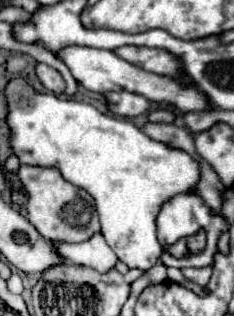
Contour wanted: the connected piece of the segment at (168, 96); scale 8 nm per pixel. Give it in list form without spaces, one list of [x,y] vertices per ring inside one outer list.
[[[69,45],[63,47],[61,51],[55,53],[71,71],[71,75],[75,77],[75,81],[79,85],[83,85],[89,91],[95,93],[107,93],[107,91],[131,91],[131,93],[139,93],[143,97],[147,97],[149,101],[157,101],[157,103],[171,103],[175,105],[179,111],[187,113],[187,111],[205,111],[209,109],[209,99],[199,93],[199,89],[195,85],[189,85],[187,89],[183,89],[179,83],[155,75],[155,73],[147,73],[141,67],[131,65],[129,61],[117,57],[113,51],[105,51],[105,49],[95,49],[95,47],[81,47],[81,45]]]

